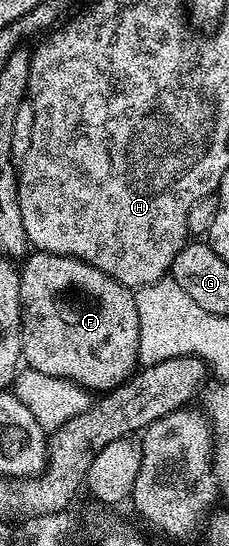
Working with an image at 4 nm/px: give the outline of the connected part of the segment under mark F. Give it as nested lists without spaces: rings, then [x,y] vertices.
[[[33,250],[20,267],[22,297],[22,359],[38,373],[74,381],[89,392],[107,393],[119,387],[137,370],[140,357],[140,318],[133,288],[123,287],[114,277],[94,265],[69,255]]]

